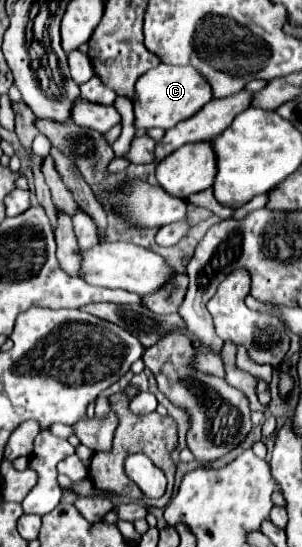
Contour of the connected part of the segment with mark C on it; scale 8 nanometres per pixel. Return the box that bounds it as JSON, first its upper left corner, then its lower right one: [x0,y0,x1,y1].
[135,64,211,130]

